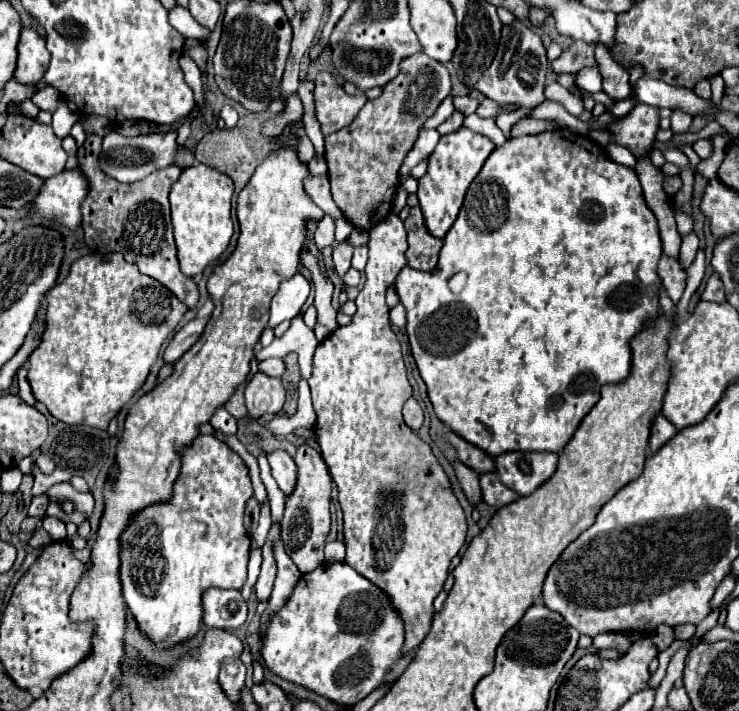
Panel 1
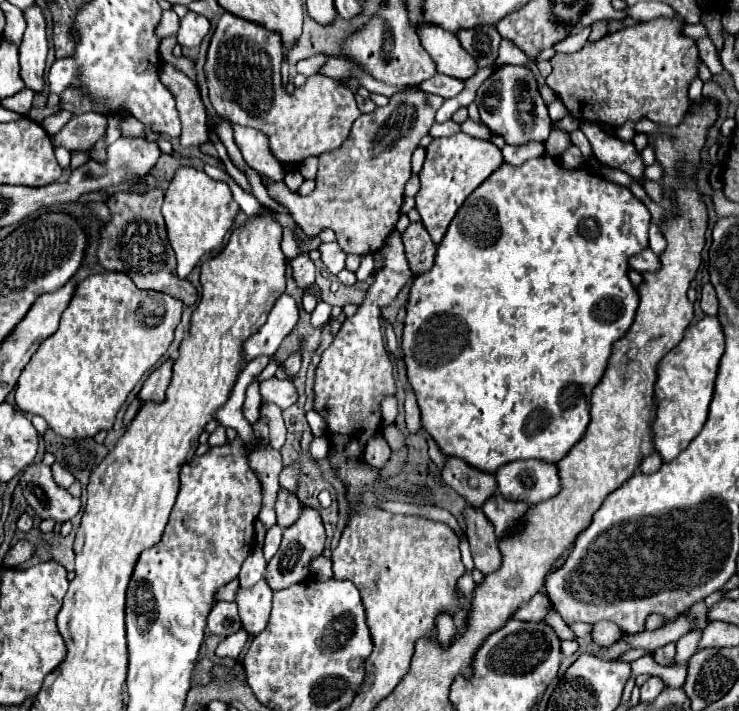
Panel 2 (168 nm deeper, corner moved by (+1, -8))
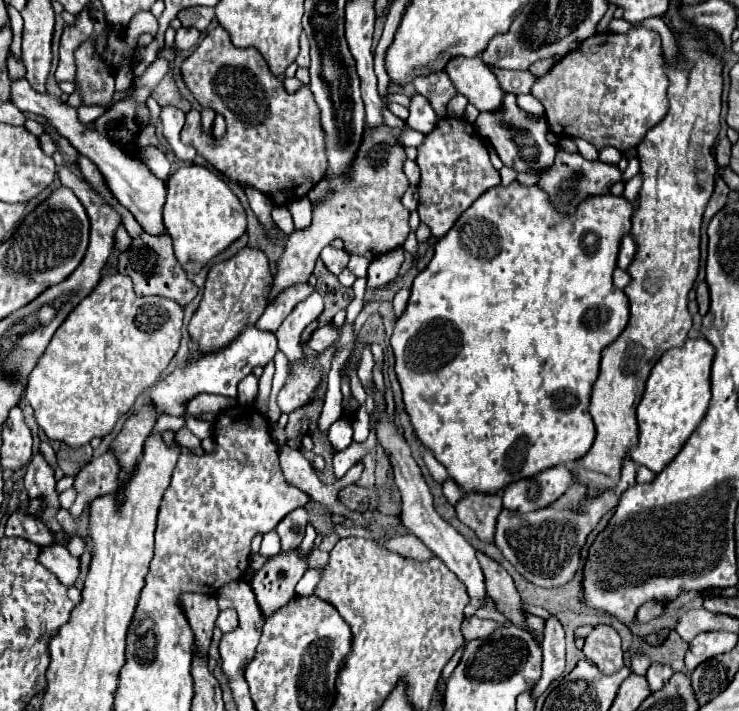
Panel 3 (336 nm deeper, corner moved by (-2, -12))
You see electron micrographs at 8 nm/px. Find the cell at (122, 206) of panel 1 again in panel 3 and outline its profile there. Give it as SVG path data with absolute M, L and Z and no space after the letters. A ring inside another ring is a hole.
M143 230L139 238L133 238L129 250L119 252L119 256L117 256L117 268L119 268L121 274L127 274L133 280L135 292L139 296L159 294L163 298L175 300L179 306L187 306L197 296L197 286L181 270L175 254L173 254L171 236L167 232L153 236L153 234L147 234Z

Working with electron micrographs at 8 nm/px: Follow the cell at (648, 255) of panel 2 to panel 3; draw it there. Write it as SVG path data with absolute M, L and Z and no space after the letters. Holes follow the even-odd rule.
M625 236L623 242L621 242L621 250L619 250L617 266L621 266L623 270L627 270L633 258L635 258L635 240L633 240L631 236Z

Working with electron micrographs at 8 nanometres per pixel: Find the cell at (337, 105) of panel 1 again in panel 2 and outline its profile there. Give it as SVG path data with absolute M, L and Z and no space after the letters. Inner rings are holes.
M228 12L220 16L204 64L210 104L220 118L260 130L268 136L270 152L278 162L296 168L308 156L320 156L340 148L360 110L352 90L321 74L310 76L297 92L289 94L280 80L280 64L282 44L276 32L264 32L264 28L256 28L248 20L236 20Z

